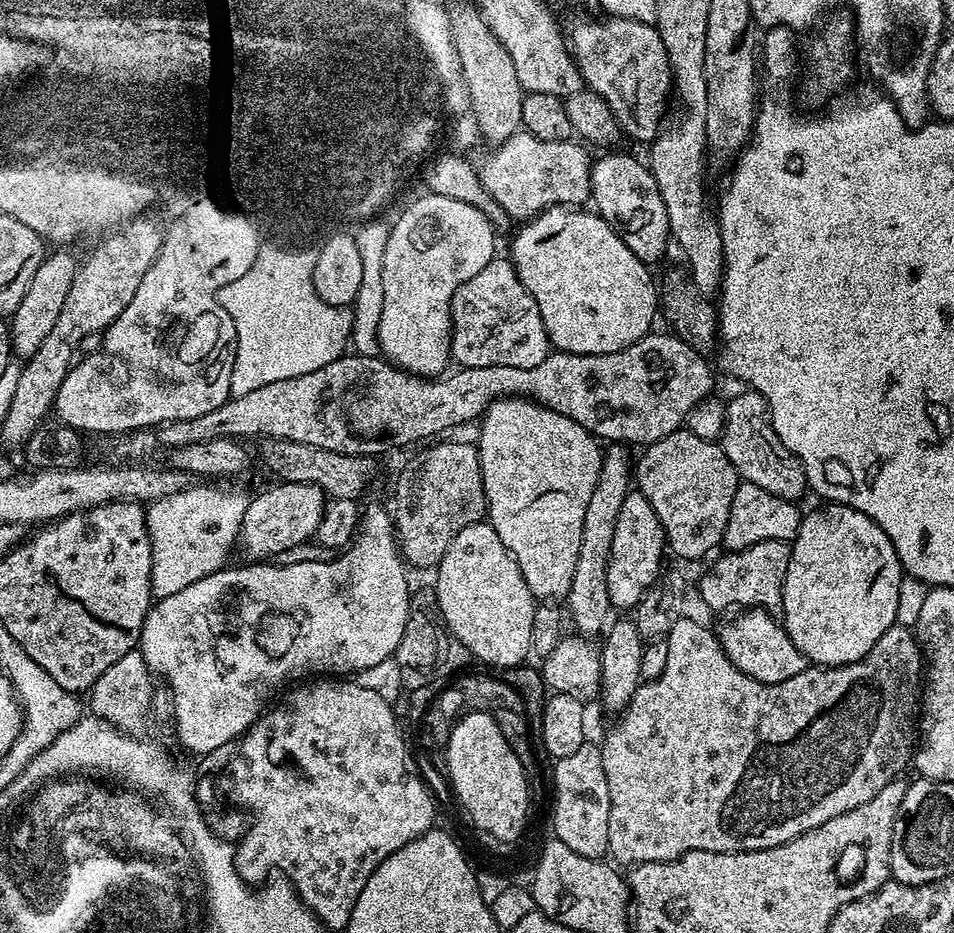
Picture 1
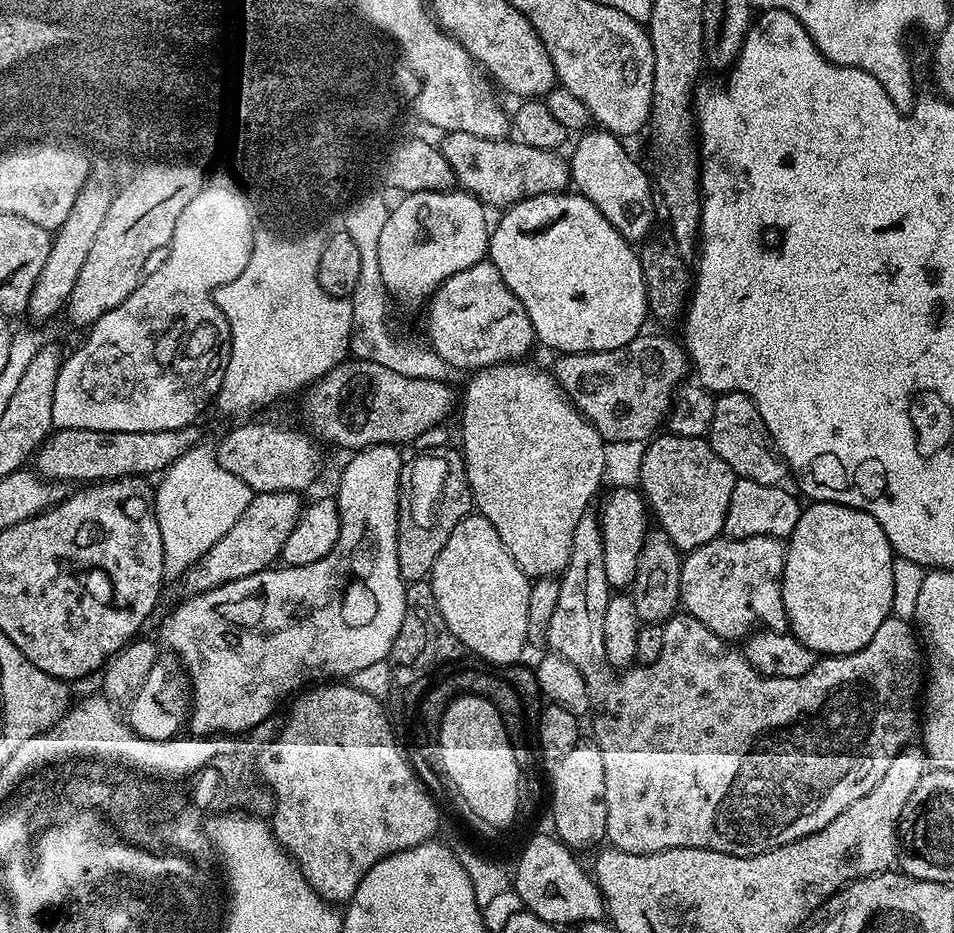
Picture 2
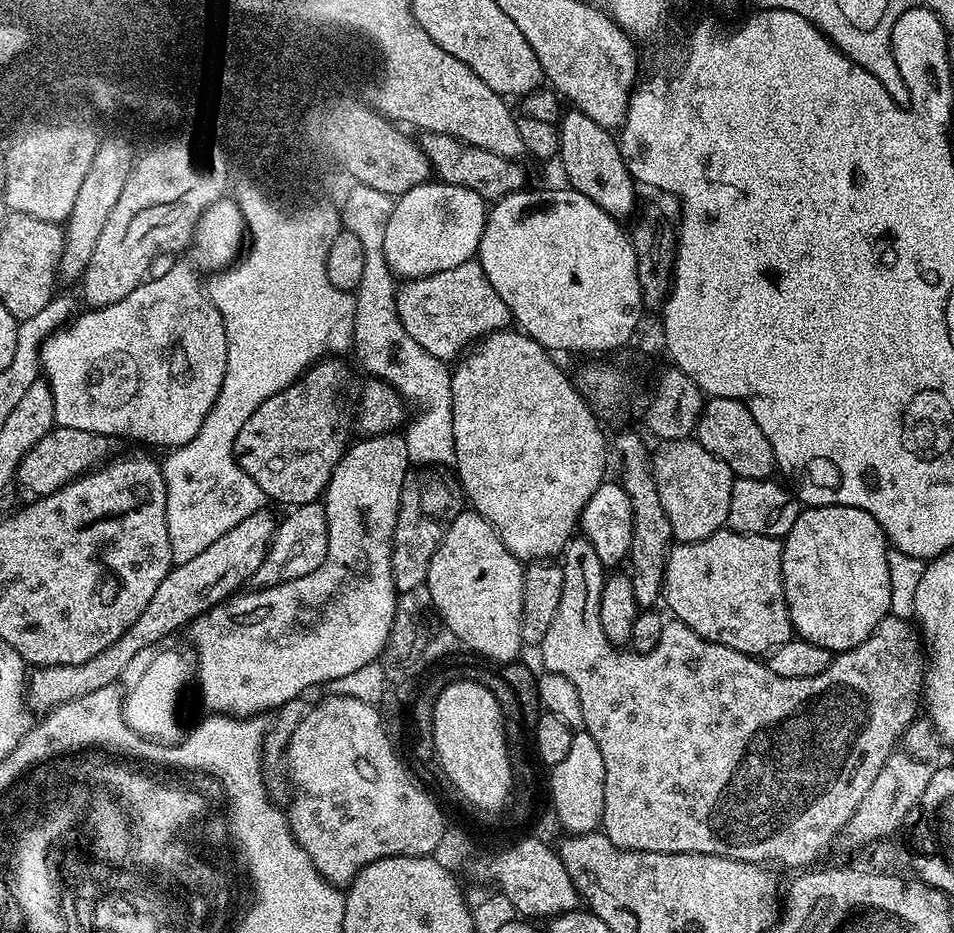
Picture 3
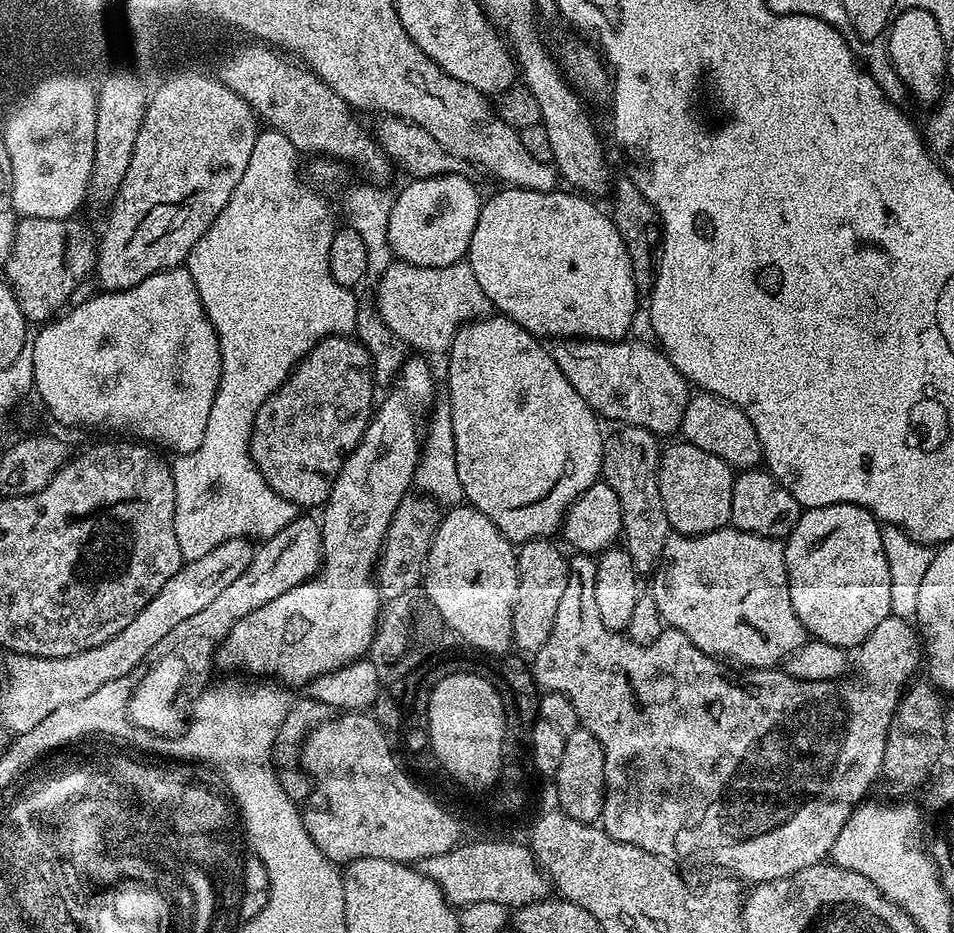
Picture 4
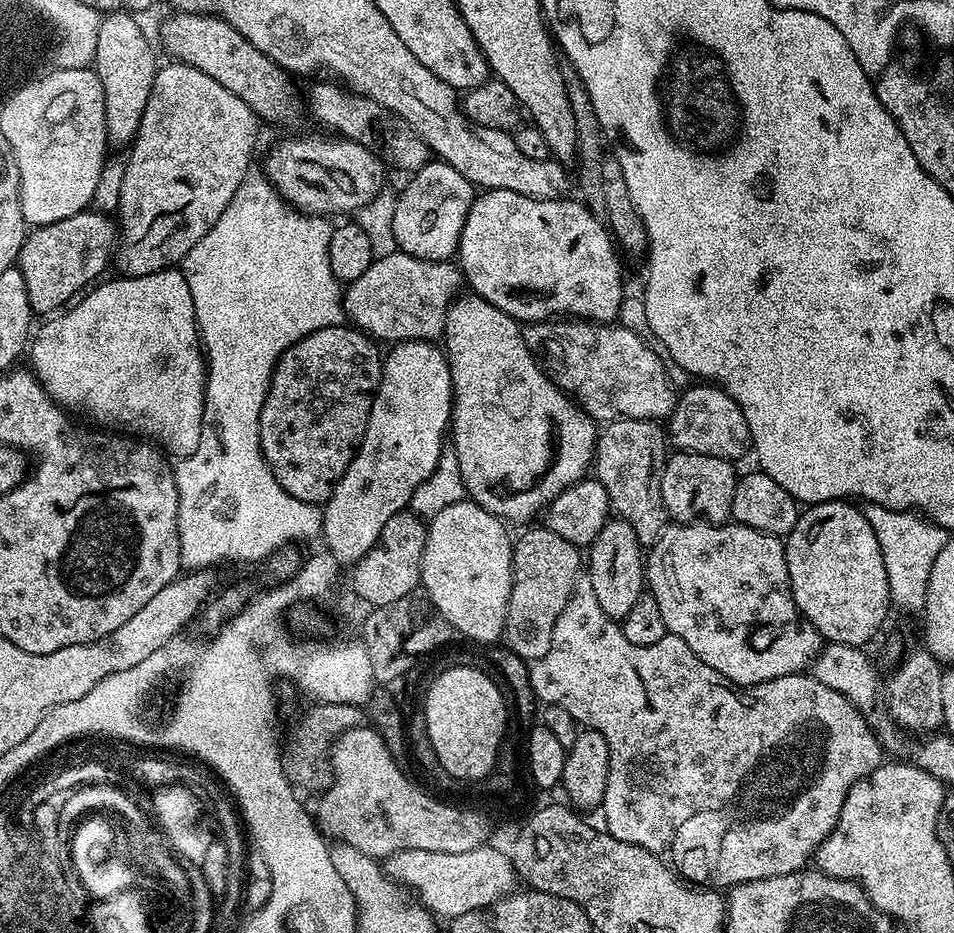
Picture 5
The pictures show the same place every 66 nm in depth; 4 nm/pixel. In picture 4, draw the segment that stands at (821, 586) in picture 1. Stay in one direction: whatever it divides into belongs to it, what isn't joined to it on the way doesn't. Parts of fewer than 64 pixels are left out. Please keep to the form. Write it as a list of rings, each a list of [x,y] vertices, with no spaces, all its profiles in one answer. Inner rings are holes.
[[[827,504],[803,509],[794,530],[786,537],[784,557],[790,586],[790,602],[794,602],[794,614],[798,614],[809,637],[830,642],[830,646],[856,650],[862,642],[866,642],[866,638],[870,638],[882,618],[892,615],[890,566],[886,562],[886,550],[882,550],[882,525],[862,506]]]

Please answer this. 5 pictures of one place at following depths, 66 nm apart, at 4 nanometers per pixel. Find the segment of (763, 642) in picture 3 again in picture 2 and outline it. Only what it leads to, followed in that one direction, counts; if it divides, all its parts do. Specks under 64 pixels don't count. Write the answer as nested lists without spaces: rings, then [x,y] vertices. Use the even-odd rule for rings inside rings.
[[[755,536],[745,540],[717,538],[706,542],[706,546],[698,546],[683,557],[680,565],[683,611],[729,642],[743,641],[759,628],[770,632],[785,631],[788,628],[786,606],[782,602],[785,551],[785,545],[775,536]]]

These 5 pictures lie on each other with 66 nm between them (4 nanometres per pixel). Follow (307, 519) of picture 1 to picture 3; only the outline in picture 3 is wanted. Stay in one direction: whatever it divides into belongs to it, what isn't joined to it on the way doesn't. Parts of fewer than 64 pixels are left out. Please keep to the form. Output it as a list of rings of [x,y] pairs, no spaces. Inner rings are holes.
[[[267,510],[250,514],[246,518],[242,518],[242,522],[238,522],[238,526],[234,526],[229,532],[222,534],[222,538],[218,538],[218,542],[210,542],[210,546],[206,546],[206,550],[202,550],[202,554],[190,558],[190,562],[176,564],[168,571],[166,578],[162,578],[158,590],[154,590],[154,598],[150,598],[150,602],[146,602],[146,610],[142,610],[142,614],[138,614],[138,622],[134,622],[134,626],[130,626],[126,630],[126,634],[122,634],[122,638],[118,638],[118,642],[106,646],[106,650],[102,650],[102,654],[94,654],[94,658],[90,658],[90,662],[82,662],[78,666],[36,668],[26,681],[26,692],[31,703],[33,705],[36,703],[38,707],[44,708],[40,710],[51,710],[74,698],[82,698],[82,694],[94,694],[94,690],[102,690],[102,686],[116,684],[126,662],[130,662],[130,658],[134,658],[134,654],[138,654],[138,650],[142,650],[145,646],[154,646],[167,641],[164,639],[171,632],[178,631],[184,623],[185,627],[190,621],[207,612],[208,609],[215,608],[216,605],[224,603],[233,594],[240,592],[245,587],[245,585],[243,586],[244,580],[245,584],[251,581],[258,566],[262,566],[262,558],[266,558],[268,543],[272,541],[272,536],[276,533],[277,523],[277,517],[272,517]]]

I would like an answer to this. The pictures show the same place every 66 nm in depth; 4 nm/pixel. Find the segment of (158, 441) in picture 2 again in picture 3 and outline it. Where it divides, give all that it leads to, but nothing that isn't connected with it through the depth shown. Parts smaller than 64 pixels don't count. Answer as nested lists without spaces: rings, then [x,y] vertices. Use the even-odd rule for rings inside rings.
[[[53,427],[52,431],[47,432],[38,442],[34,442],[30,450],[26,450],[16,468],[15,483],[20,483],[26,491],[33,492],[33,497],[49,496],[72,480],[99,468],[102,464],[107,464],[117,451],[116,444],[117,441],[113,437],[90,430]]]

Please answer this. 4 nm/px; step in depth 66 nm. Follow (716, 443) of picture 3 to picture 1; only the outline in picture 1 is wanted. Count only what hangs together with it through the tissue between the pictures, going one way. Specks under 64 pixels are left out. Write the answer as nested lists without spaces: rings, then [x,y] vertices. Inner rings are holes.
[[[751,390],[740,391],[744,392],[738,393],[724,405],[726,422],[718,441],[720,449],[726,454],[726,458],[730,458],[743,483],[762,486],[762,490],[770,490],[770,494],[783,500],[799,501],[799,496],[809,491],[802,462],[790,450],[786,450],[778,434],[774,434],[772,419],[762,394]]]

